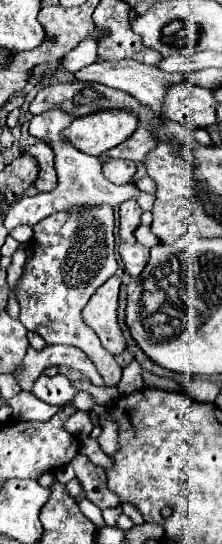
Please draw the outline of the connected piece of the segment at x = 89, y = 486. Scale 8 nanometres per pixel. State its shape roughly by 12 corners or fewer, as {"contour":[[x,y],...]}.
{"contour":[[81,453],[69,465],[83,497],[99,509],[117,507],[119,497],[105,487],[105,473]]}

